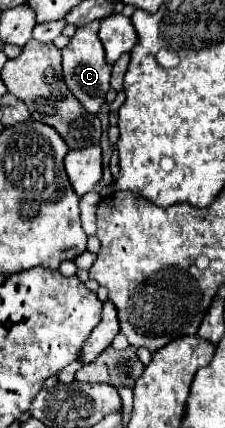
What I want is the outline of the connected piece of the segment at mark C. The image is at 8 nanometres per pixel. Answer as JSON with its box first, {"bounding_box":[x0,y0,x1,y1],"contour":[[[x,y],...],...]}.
{"bounding_box":[62,21,112,115],"contour":[[[100,21],[82,25],[72,37],[72,41],[62,49],[64,81],[68,89],[74,93],[74,97],[82,103],[82,107],[94,115],[100,111],[106,99],[106,93],[110,89],[110,71],[112,71],[112,65],[108,65],[104,59],[104,47],[98,39],[98,27],[100,27]]]}

